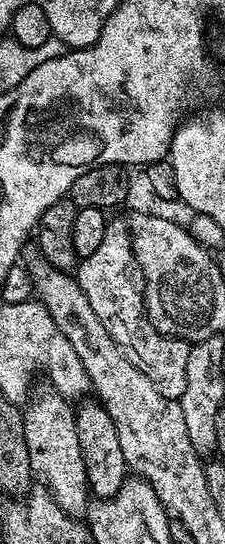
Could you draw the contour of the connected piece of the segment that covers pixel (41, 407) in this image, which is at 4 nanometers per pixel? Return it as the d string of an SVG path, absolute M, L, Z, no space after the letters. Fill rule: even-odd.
M46 389L32 398L23 411L25 445L29 449L32 472L44 479L46 490L61 505L67 515L83 517L88 514L89 486L87 470L81 455L81 441L77 441L76 408L54 389Z

